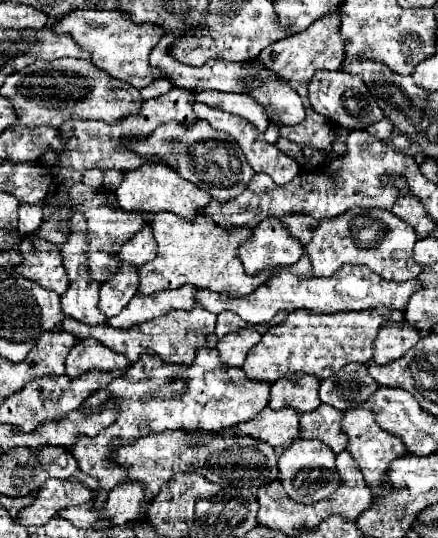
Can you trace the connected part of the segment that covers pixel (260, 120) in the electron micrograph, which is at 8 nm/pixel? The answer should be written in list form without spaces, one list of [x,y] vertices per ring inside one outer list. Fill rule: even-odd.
[[[208,91],[208,93],[196,93],[196,101],[222,109],[222,111],[228,111],[228,113],[234,113],[234,115],[240,115],[240,117],[246,117],[260,131],[264,131],[268,127],[268,117],[266,117],[262,105],[258,105],[252,97],[248,97],[244,93]]]

